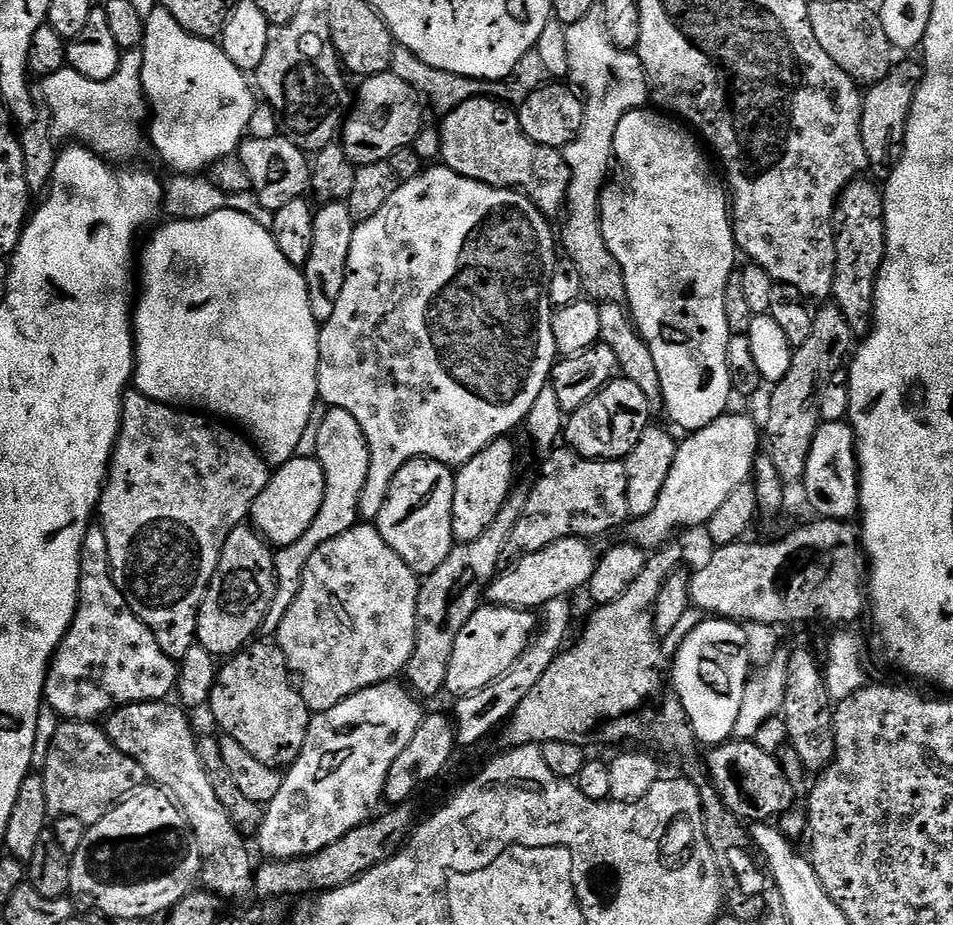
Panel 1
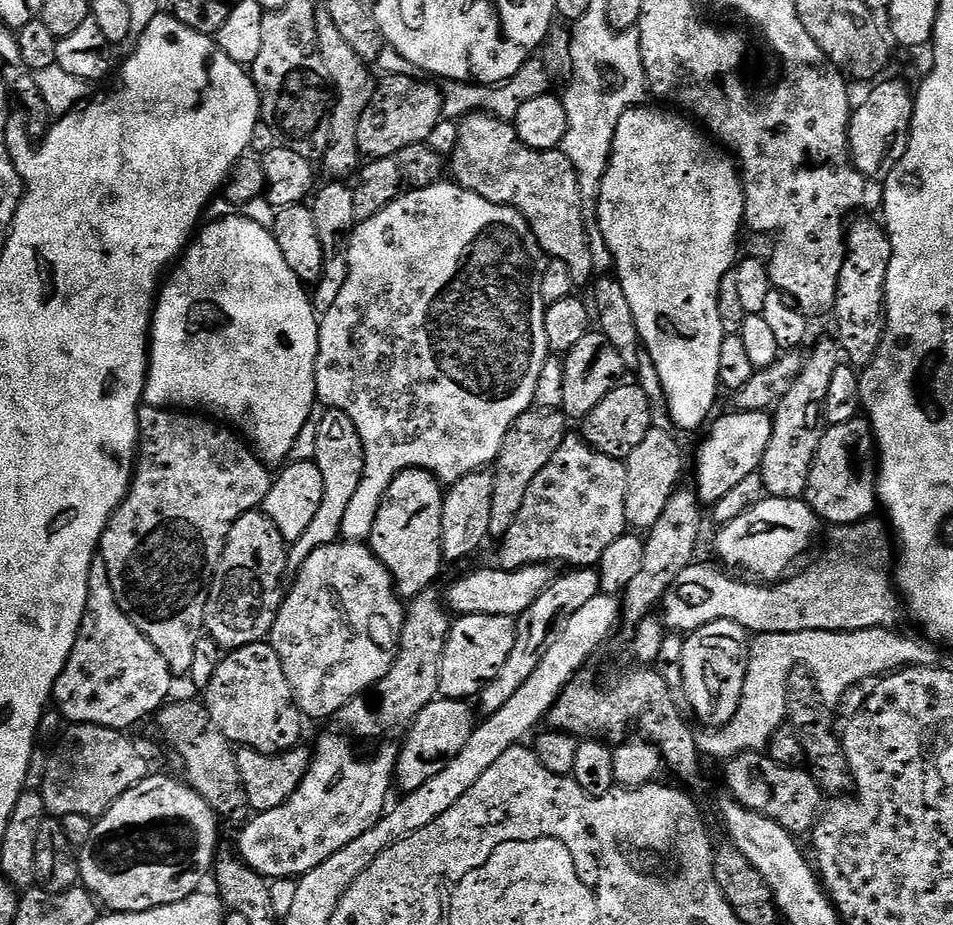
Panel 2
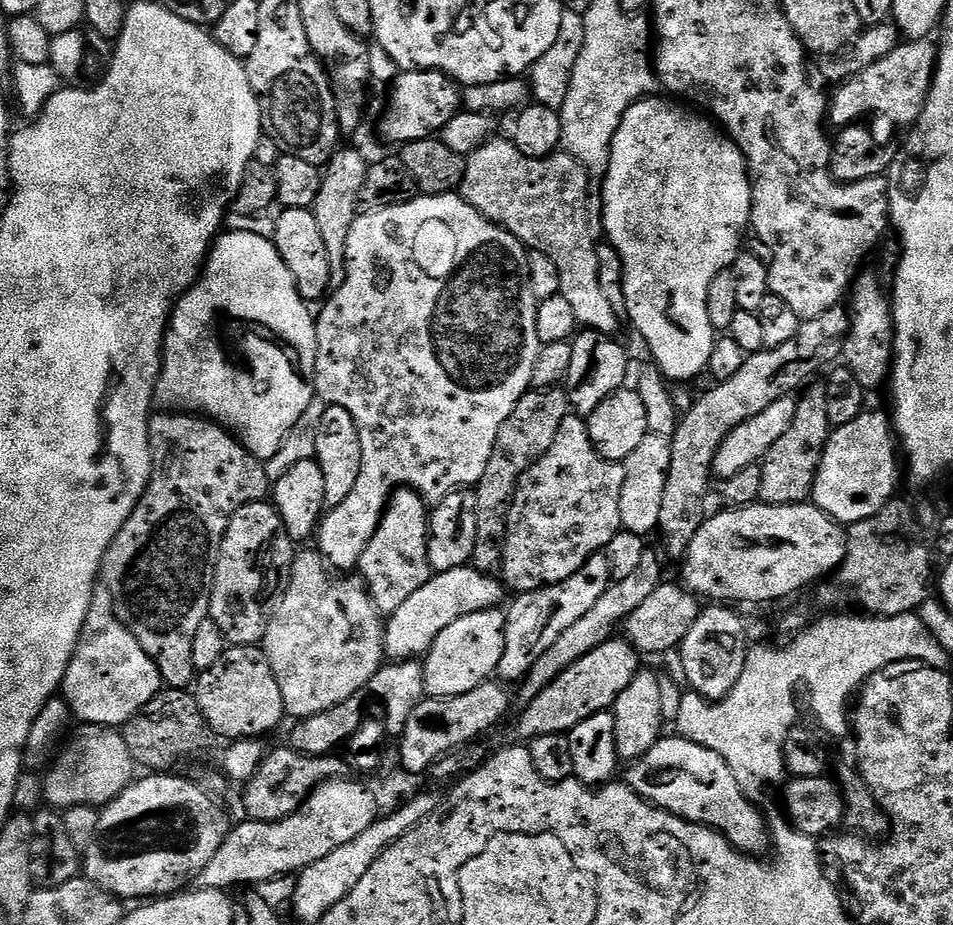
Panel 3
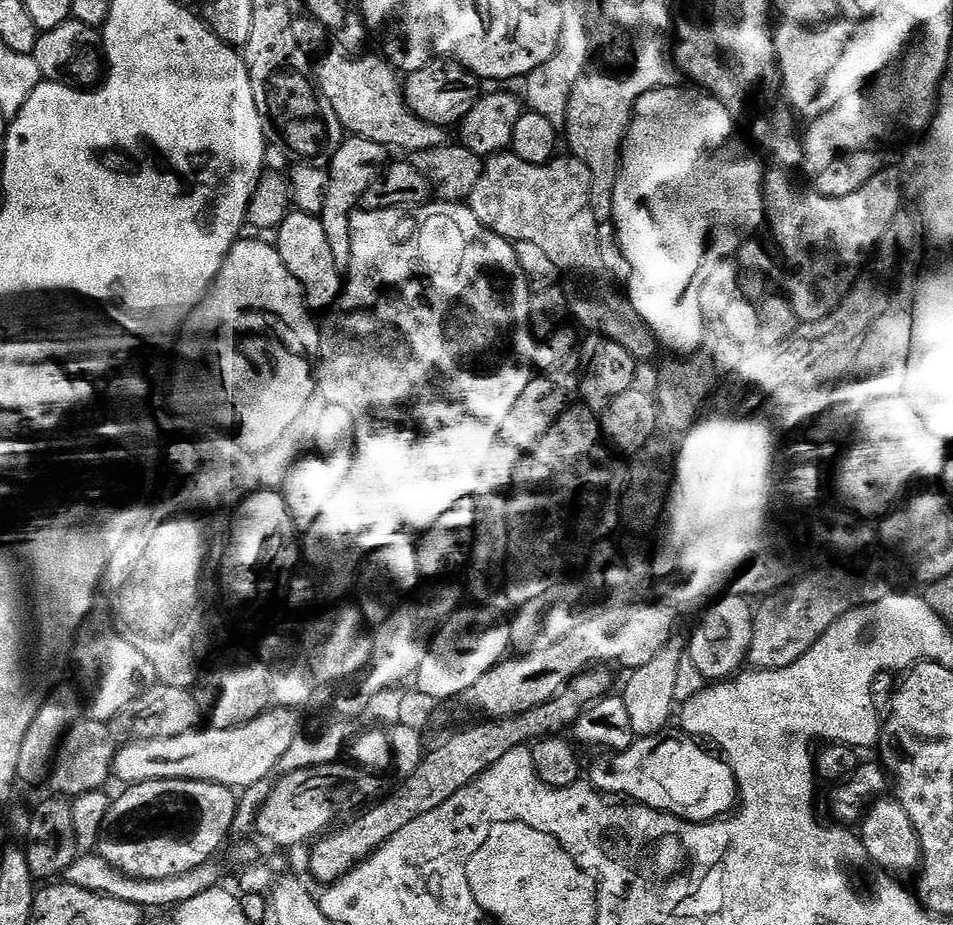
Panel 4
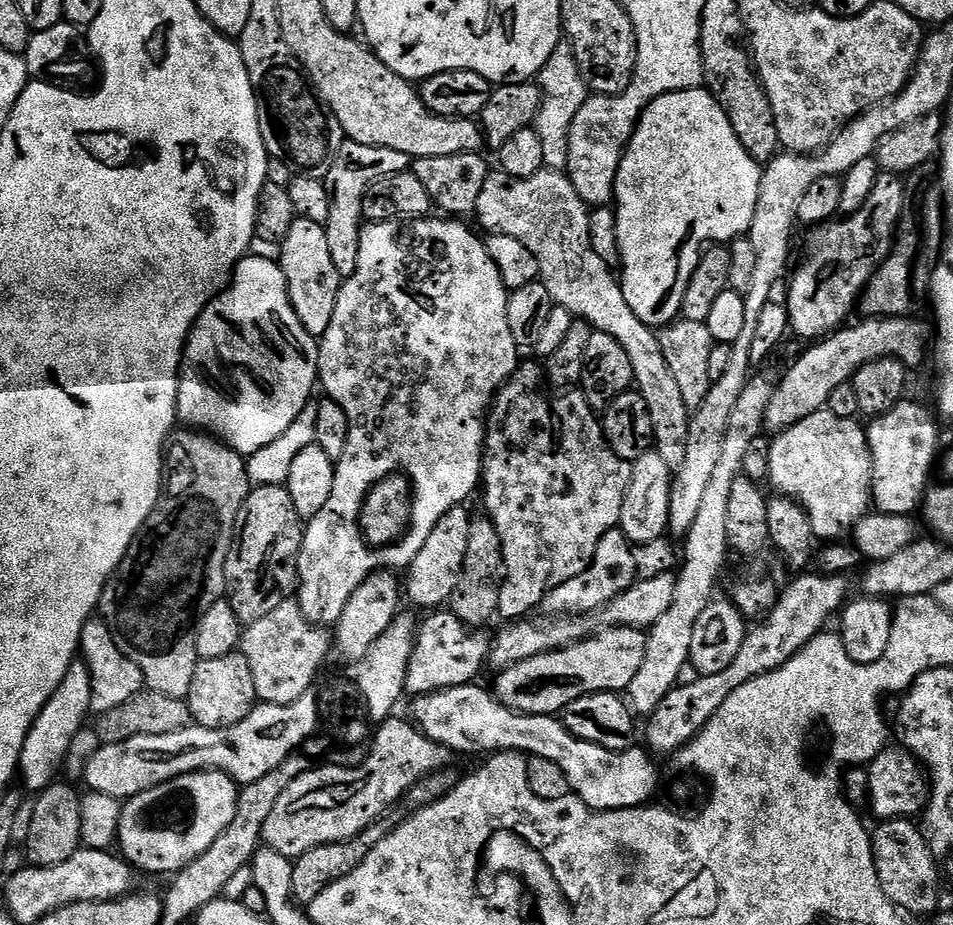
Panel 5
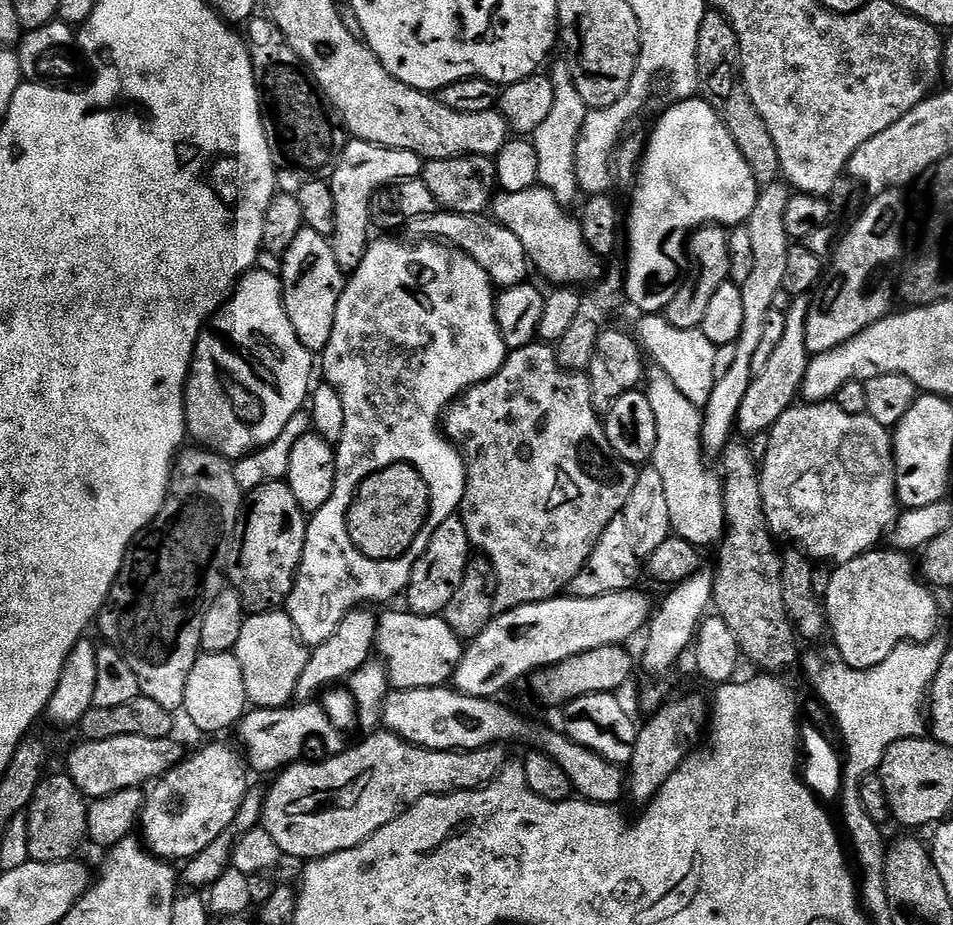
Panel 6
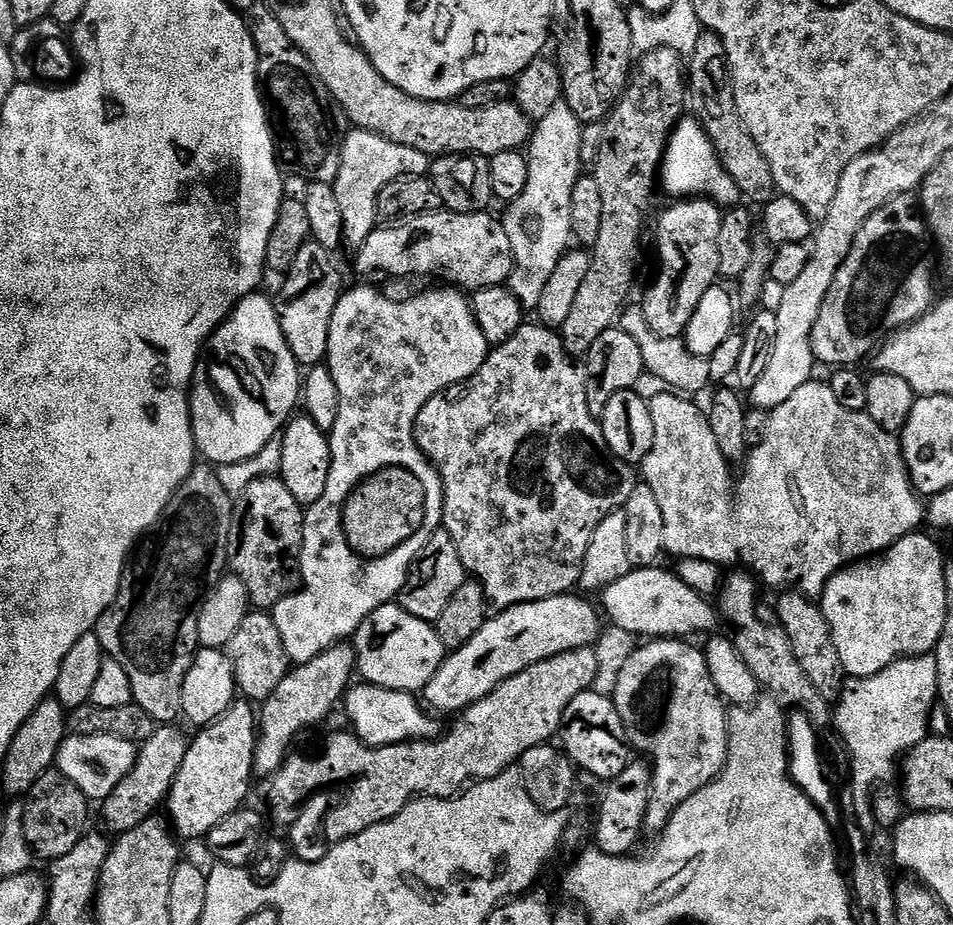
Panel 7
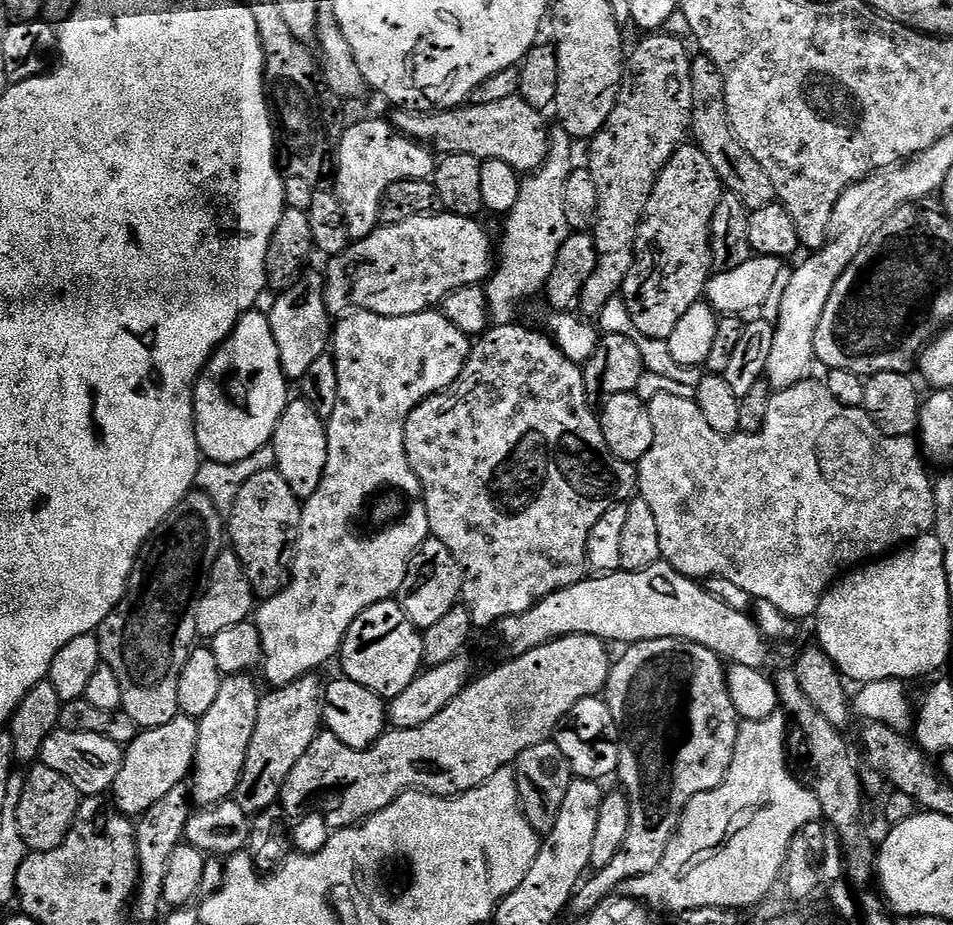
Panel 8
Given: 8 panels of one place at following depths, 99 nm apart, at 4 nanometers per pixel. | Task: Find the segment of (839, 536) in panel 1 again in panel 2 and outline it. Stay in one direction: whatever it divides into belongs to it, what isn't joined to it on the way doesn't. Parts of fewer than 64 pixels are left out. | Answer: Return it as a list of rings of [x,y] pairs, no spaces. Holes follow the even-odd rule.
[[[869,518],[853,524],[829,527],[820,557],[805,572],[797,571],[779,582],[749,582],[739,575],[729,574],[715,563],[692,563],[686,570],[682,570],[682,574],[678,574],[678,578],[674,578],[674,582],[666,590],[662,601],[665,629],[673,633],[691,634],[702,626],[719,620],[734,622],[749,634],[762,635],[797,634],[799,631],[857,632],[871,628],[892,628],[900,612],[902,616],[902,597],[894,579],[894,556],[892,560],[894,536],[883,519],[876,519]]]

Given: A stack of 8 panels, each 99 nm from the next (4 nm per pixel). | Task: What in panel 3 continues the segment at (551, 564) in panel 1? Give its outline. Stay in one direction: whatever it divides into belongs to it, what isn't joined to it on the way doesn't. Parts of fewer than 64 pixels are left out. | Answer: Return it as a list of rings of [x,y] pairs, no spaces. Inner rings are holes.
[[[471,566],[433,574],[422,590],[406,598],[406,602],[402,602],[402,606],[398,606],[398,610],[387,617],[384,629],[385,657],[392,662],[423,657],[431,651],[438,634],[442,634],[446,626],[454,626],[458,618],[491,608],[499,609],[504,600],[505,585],[496,579],[495,575],[480,572]]]

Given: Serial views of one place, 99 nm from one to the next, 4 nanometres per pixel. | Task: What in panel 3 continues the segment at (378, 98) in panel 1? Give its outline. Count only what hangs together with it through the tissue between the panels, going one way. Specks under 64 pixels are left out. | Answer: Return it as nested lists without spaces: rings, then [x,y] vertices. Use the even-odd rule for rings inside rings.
[[[434,68],[401,71],[390,85],[392,97],[380,120],[380,132],[395,146],[418,142],[427,136],[436,136],[462,108],[462,88],[447,72]]]

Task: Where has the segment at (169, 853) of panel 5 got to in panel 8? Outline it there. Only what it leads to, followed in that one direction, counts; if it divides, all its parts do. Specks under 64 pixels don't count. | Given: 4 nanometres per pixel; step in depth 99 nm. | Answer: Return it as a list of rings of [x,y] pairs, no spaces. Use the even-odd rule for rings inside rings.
[[[248,674],[225,676],[218,698],[204,716],[199,717],[196,762],[190,783],[192,799],[201,809],[233,799],[236,787],[242,778],[246,754],[250,750],[250,738],[254,738],[254,722],[258,722],[258,706],[261,689],[256,689],[253,677]]]

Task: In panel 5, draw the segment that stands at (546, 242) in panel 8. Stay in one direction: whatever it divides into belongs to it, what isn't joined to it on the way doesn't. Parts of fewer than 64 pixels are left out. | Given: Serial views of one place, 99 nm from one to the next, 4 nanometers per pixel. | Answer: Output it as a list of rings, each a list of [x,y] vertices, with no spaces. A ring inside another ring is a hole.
[[[562,40],[555,48],[554,54],[537,76],[536,83],[543,96],[533,128],[541,139],[543,162],[551,171],[563,171],[568,165],[570,124],[590,95],[588,85],[580,78],[577,60],[568,41]]]

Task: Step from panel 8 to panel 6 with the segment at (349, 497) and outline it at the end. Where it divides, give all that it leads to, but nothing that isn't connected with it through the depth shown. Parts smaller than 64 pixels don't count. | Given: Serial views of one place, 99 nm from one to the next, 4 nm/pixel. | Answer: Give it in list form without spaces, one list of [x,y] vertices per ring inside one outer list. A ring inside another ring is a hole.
[[[424,238],[416,243],[420,244],[376,239],[369,243],[366,258],[347,277],[344,293],[338,298],[334,334],[330,334],[330,342],[322,353],[323,379],[331,388],[340,390],[342,407],[346,410],[346,430],[342,430],[342,438],[335,445],[334,494],[330,494],[330,502],[322,510],[311,513],[300,571],[286,601],[293,629],[308,646],[326,642],[348,612],[392,600],[407,589],[414,562],[422,558],[430,534],[446,518],[457,515],[464,497],[464,458],[461,449],[442,431],[442,417],[448,405],[464,391],[489,380],[504,365],[510,351],[498,330],[494,285],[486,270],[460,249],[443,242]],[[388,460],[416,460],[420,464],[420,472],[432,484],[432,520],[428,520],[428,528],[420,532],[420,540],[412,544],[412,552],[404,560],[396,560],[396,564],[368,564],[368,560],[360,560],[352,552],[352,544],[344,536],[344,504],[352,496],[356,476],[364,476],[364,472],[372,472],[372,468],[380,468]]]

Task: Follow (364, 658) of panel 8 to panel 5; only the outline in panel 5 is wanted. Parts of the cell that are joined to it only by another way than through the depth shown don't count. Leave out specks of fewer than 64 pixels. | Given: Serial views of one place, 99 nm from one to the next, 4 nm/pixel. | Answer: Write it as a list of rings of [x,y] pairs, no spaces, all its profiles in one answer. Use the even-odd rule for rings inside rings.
[[[436,610],[429,616],[432,617],[419,625],[416,634],[416,644],[412,647],[412,657],[406,670],[405,689],[412,694],[427,694],[473,683],[488,658],[489,633],[469,628],[450,610]]]

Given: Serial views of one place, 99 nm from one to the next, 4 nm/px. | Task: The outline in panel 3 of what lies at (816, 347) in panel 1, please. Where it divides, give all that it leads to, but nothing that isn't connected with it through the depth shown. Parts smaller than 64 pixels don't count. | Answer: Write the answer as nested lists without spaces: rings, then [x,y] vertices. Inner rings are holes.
[[[823,383],[815,384],[803,389],[802,395],[796,400],[796,413],[786,429],[786,434],[782,434],[782,438],[778,438],[778,442],[770,446],[760,464],[762,470],[760,499],[763,503],[803,504],[812,499],[818,466],[822,462],[822,454],[830,431],[826,418],[826,387]]]

